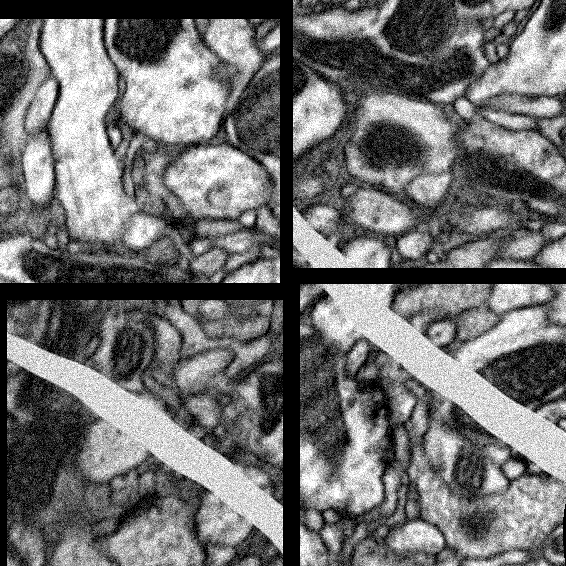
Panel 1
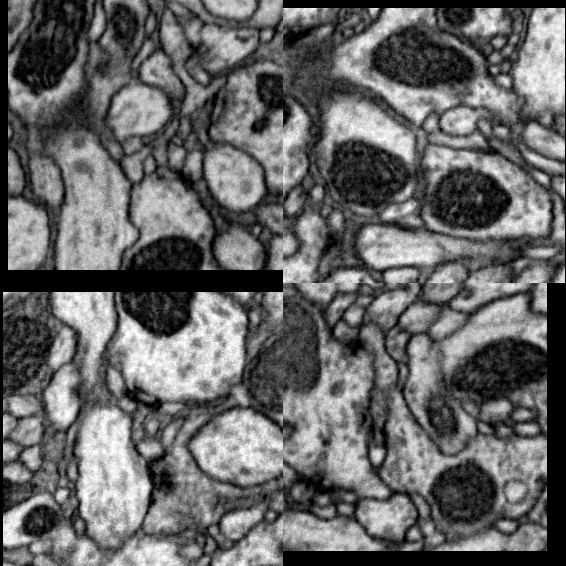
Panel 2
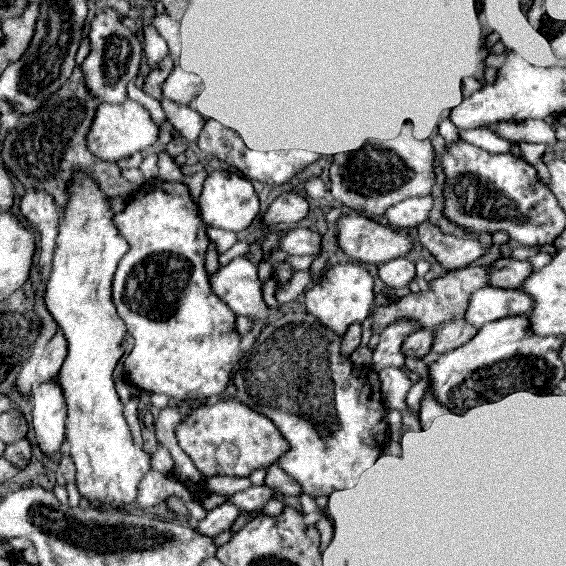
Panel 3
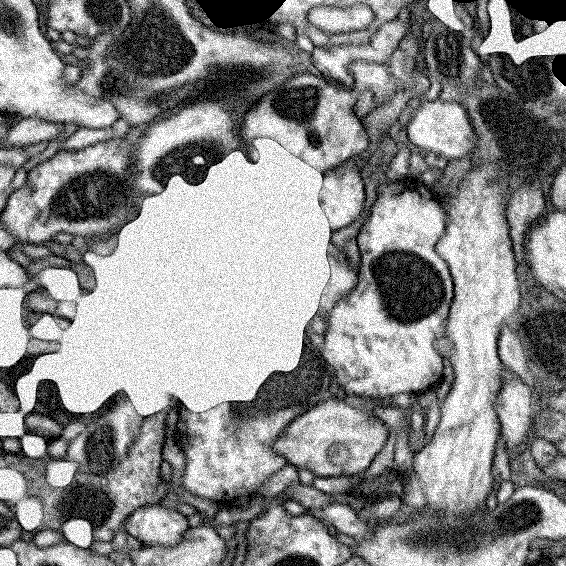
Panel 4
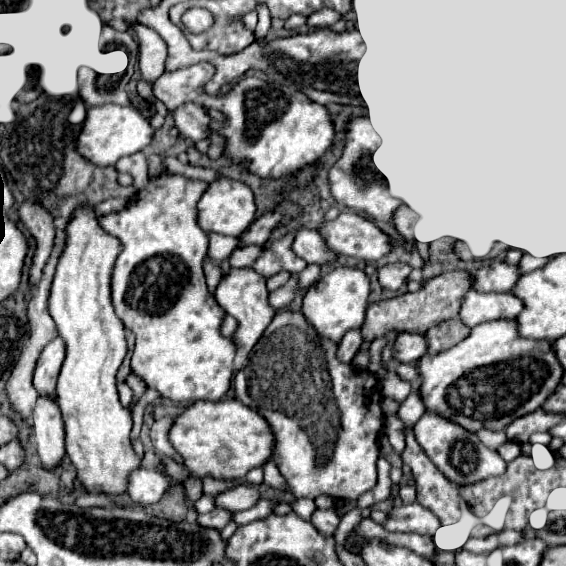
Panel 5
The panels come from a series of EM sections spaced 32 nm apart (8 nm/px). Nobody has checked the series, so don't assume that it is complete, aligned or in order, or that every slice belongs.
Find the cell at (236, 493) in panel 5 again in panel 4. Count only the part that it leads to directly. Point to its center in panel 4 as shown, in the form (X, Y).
(311, 499)

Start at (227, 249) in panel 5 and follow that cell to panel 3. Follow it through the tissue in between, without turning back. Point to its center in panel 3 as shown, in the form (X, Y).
(224, 241)

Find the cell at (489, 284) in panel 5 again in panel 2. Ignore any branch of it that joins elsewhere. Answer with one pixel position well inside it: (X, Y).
(530, 275)

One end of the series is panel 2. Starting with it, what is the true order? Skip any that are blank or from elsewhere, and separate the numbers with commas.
2, 4, 3, 1, 5

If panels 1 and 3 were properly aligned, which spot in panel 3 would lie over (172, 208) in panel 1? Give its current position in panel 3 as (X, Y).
(180, 465)

